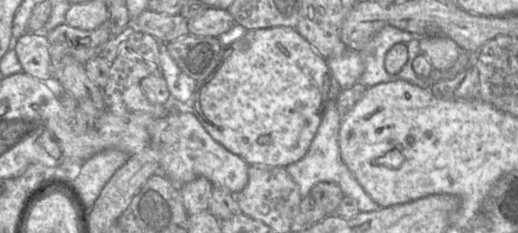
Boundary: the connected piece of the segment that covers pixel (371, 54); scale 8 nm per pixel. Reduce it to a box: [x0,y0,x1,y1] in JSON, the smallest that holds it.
[358,25,417,87]

